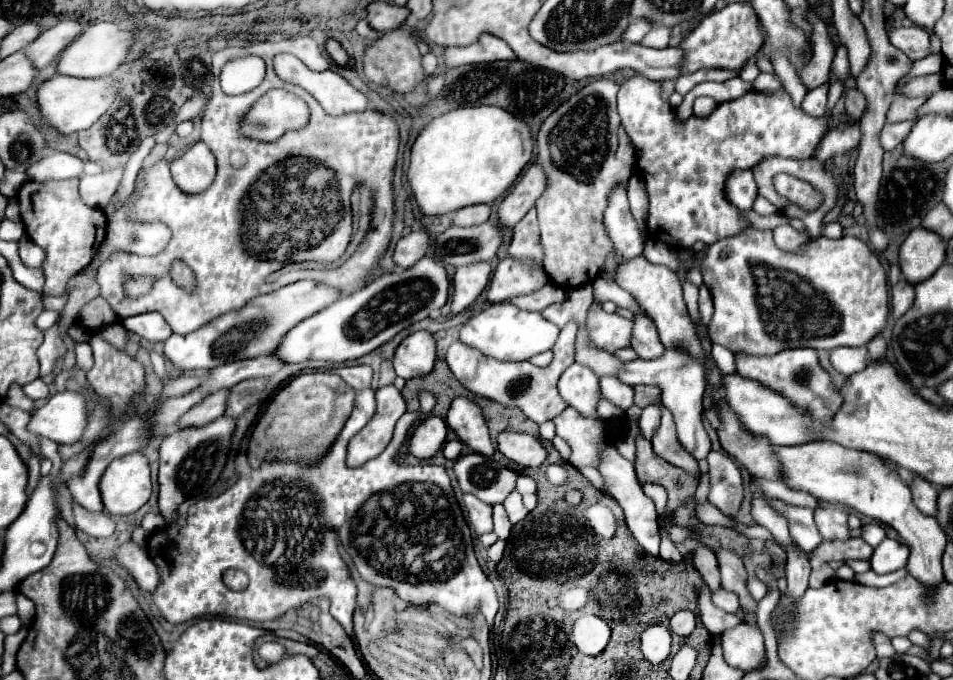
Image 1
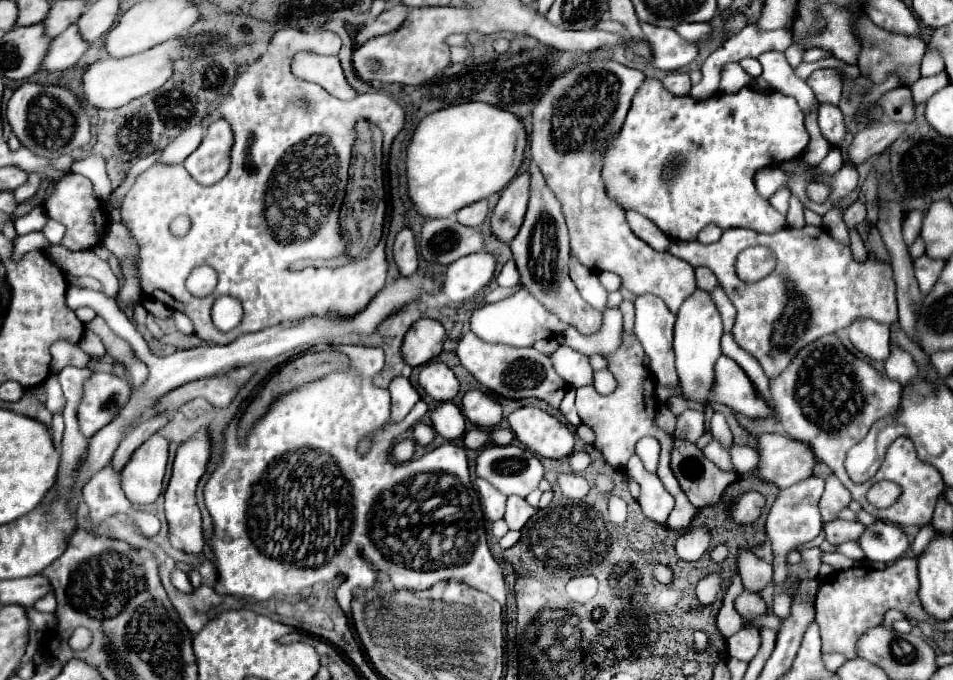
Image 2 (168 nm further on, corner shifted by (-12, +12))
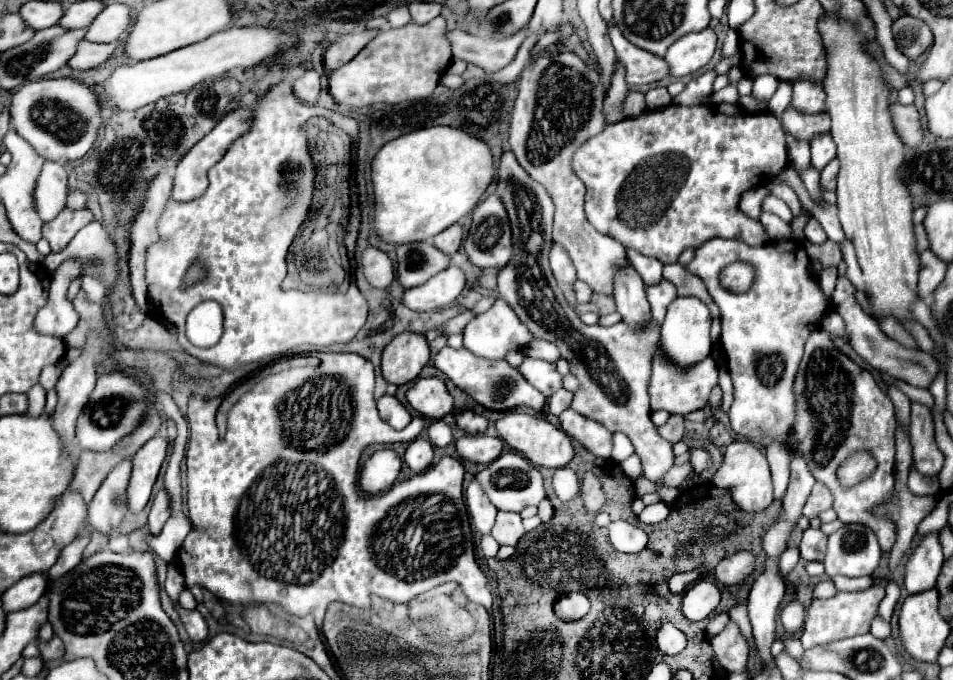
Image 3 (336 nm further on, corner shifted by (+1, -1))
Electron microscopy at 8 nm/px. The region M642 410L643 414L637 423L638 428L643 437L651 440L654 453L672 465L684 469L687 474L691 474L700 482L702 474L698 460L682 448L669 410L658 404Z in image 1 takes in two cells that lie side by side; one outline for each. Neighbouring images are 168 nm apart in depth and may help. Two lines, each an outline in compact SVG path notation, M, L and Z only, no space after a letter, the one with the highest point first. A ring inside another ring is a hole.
M651 405L642 410L643 414L637 423L638 428L640 430L640 434L643 434L643 437L650 440L656 435L656 432L660 427L662 416L661 405Z
M661 407L661 410L660 427L656 435L650 439L654 453L672 465L684 469L687 474L691 474L696 481L700 482L702 474L699 470L698 460L682 448L669 410L664 407Z

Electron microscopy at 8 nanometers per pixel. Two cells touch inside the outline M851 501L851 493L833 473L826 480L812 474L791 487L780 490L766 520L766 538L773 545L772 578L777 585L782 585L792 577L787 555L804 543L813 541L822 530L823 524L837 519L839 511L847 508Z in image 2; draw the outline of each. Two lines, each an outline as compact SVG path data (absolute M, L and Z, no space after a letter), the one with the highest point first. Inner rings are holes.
M831 473L824 483L824 493L819 500L819 513L824 523L834 521L841 509L848 507L852 501L851 493L842 485L838 477Z
M811 475L805 479L795 482L791 487L782 489L776 496L773 506L766 520L766 535L773 545L773 581L777 585L789 581L792 575L787 563L787 555L799 549L804 543L813 541L822 530L824 522L819 513L819 500L824 493L826 480Z

